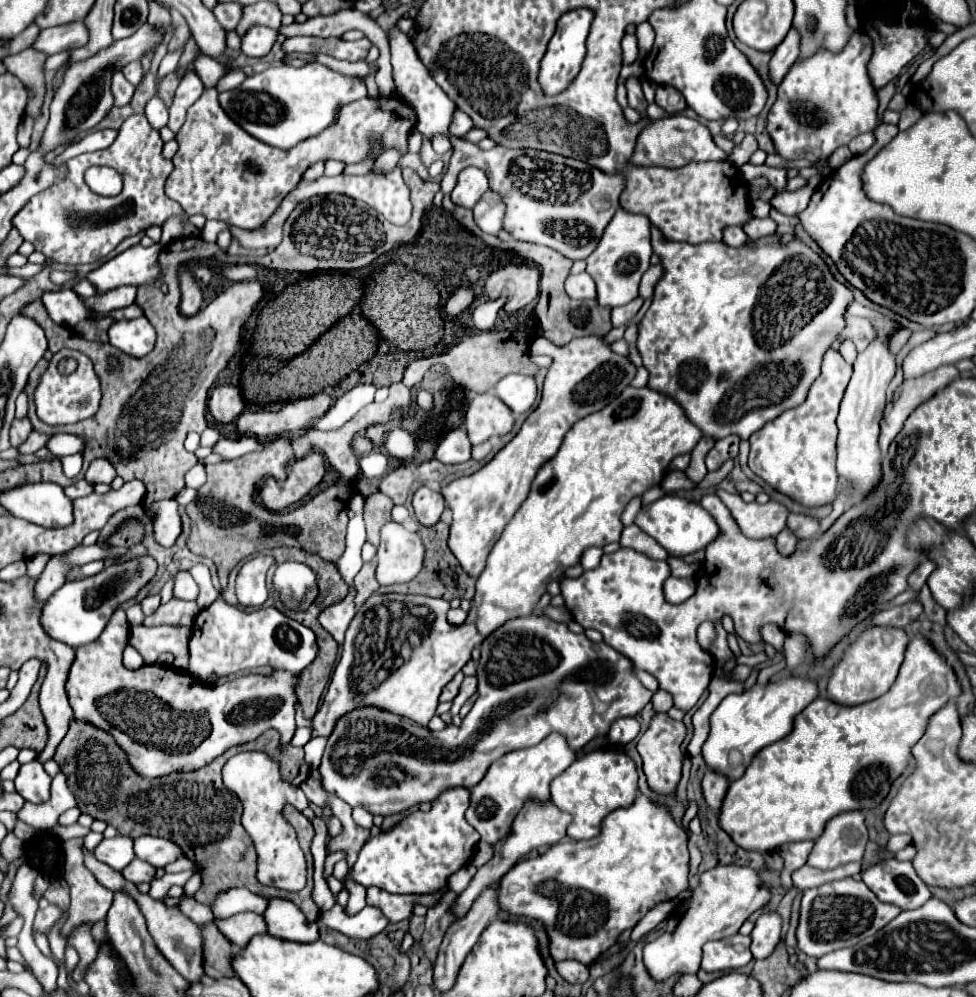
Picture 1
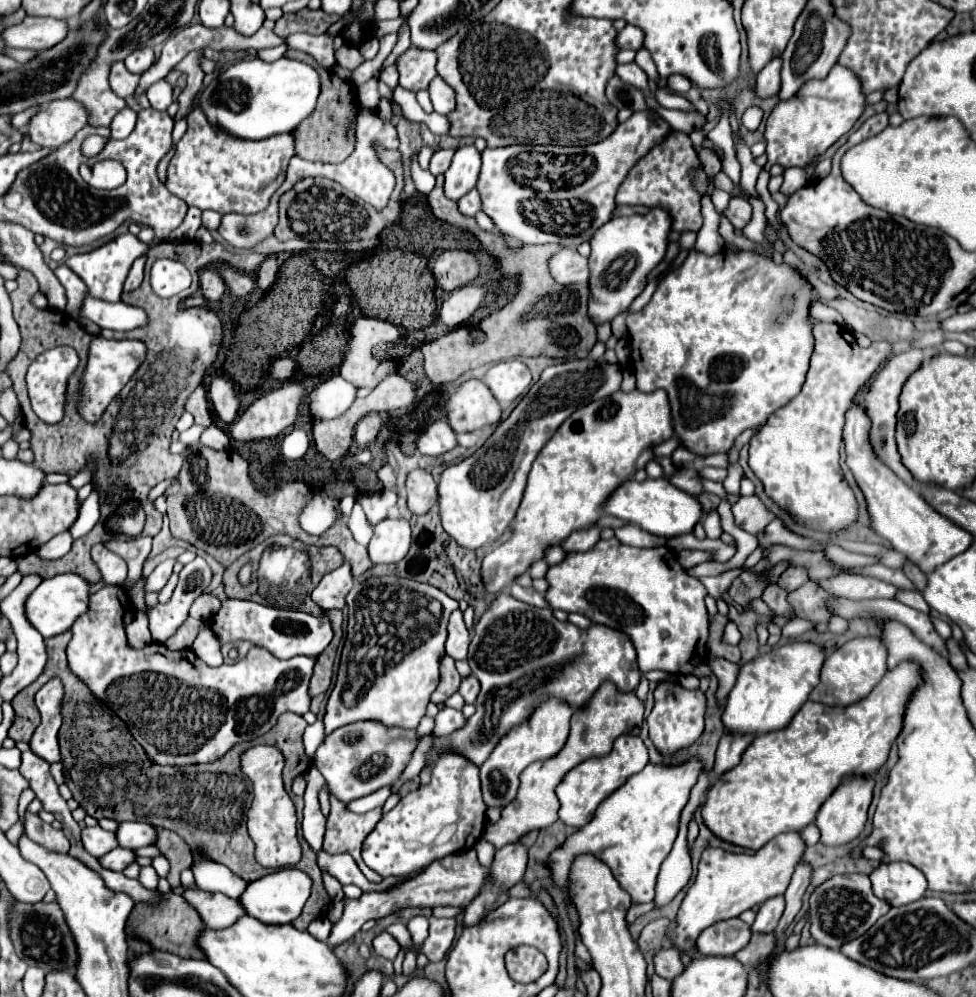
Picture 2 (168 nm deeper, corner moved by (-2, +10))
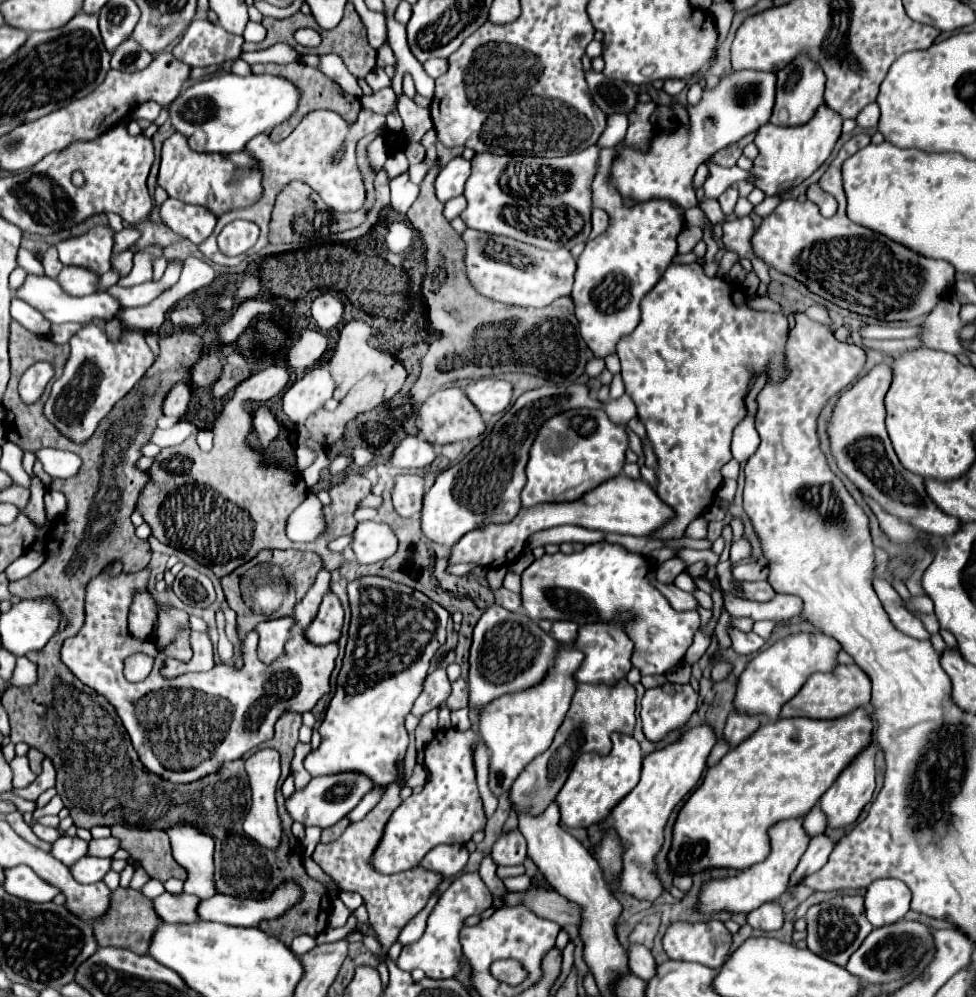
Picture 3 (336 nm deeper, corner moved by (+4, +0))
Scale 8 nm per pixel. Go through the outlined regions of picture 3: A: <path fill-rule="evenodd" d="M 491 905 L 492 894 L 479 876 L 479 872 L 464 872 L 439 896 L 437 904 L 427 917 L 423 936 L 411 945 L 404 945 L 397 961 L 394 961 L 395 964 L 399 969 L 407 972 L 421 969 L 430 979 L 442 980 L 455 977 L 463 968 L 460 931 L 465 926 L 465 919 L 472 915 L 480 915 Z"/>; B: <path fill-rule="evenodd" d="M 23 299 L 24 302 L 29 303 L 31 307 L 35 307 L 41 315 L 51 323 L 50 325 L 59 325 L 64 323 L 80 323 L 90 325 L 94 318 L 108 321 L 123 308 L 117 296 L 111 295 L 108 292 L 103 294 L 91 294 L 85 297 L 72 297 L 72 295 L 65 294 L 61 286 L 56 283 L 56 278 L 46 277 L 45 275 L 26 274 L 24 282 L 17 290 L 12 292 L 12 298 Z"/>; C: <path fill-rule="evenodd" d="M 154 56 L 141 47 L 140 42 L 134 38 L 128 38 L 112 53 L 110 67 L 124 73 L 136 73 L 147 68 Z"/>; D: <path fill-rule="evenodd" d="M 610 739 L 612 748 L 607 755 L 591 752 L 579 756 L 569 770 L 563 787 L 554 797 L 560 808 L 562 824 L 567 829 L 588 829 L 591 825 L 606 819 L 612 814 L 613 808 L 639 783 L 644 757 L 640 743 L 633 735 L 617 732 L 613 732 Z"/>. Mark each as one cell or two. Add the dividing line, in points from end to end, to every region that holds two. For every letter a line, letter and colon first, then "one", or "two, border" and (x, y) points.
A: one
B: one
C: one
D: one

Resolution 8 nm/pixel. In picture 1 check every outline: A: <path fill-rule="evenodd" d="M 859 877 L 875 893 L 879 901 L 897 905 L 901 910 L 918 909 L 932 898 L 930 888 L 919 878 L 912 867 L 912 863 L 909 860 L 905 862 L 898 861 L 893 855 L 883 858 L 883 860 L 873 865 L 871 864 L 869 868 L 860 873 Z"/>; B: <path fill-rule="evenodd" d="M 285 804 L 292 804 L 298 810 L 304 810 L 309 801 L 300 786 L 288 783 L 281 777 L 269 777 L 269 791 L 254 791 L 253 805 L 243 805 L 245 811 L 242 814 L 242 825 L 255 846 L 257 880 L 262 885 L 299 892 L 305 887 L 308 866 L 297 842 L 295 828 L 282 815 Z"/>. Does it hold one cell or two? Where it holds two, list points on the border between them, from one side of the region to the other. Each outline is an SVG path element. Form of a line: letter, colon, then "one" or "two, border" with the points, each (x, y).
A: one
B: one

